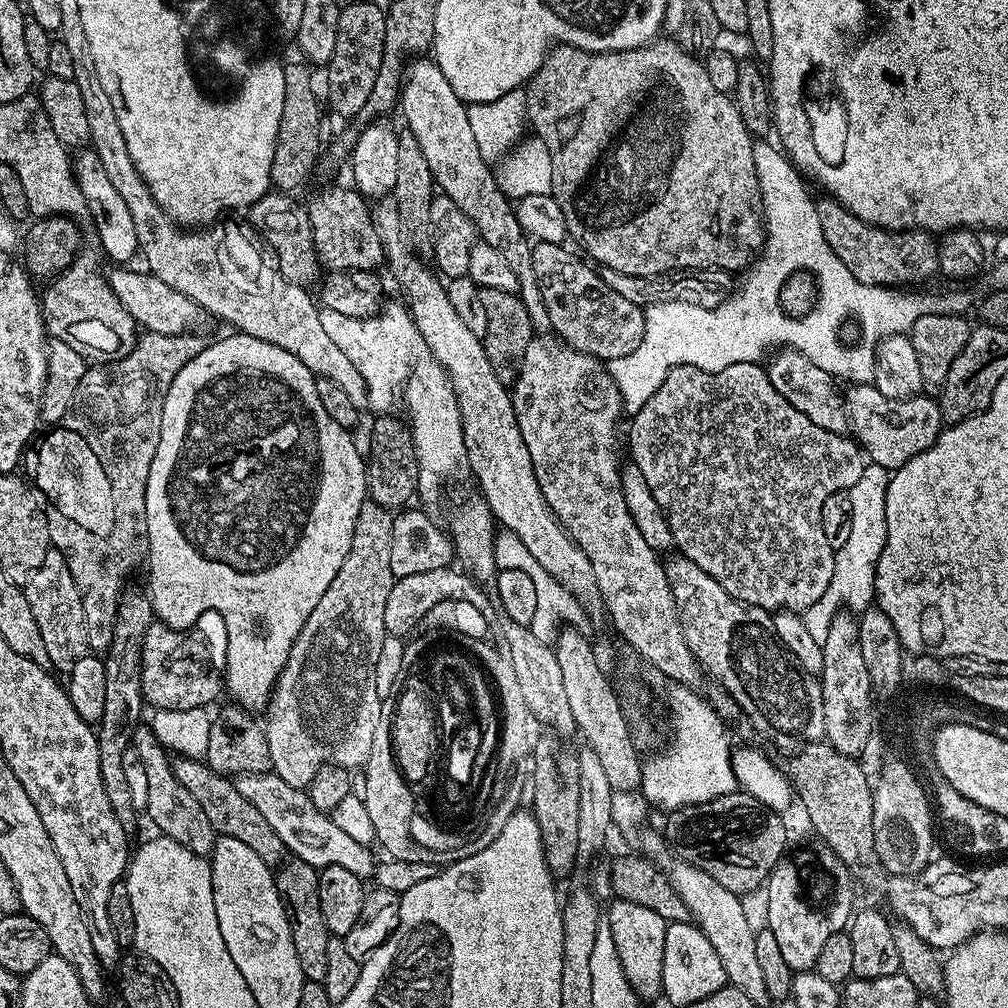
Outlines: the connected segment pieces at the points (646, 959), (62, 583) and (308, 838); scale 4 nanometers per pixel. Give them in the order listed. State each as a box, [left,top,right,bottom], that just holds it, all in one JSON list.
[[606,899,668,1000],[23,550,90,674],[234,770,374,878]]

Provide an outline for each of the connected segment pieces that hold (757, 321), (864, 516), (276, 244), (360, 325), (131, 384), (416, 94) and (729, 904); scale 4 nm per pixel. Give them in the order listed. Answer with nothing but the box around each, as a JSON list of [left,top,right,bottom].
[[614,138,972,414],[802,463,889,644],[247,190,322,286],[321,303,468,504],[62,331,206,500],[398,58,552,334],[639,831,769,1006]]

